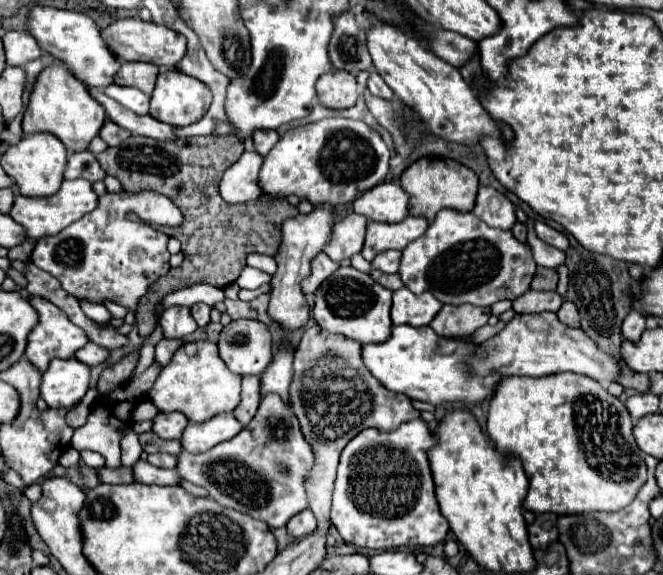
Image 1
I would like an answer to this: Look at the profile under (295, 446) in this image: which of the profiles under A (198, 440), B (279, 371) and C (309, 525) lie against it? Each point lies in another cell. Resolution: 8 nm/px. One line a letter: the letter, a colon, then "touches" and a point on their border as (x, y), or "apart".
A: touches (213, 446)
B: touches (277, 395)
C: touches (293, 515)

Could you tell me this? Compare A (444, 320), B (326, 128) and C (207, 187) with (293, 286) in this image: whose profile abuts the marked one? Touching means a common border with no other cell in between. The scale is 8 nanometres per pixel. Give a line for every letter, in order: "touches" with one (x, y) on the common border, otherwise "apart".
A: apart
B: touches (325, 203)
C: touches (281, 233)

